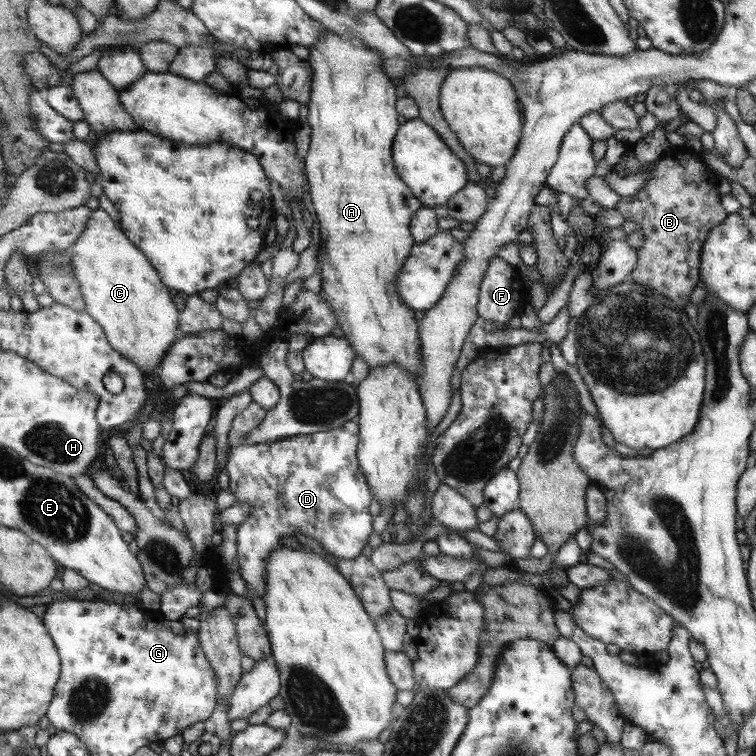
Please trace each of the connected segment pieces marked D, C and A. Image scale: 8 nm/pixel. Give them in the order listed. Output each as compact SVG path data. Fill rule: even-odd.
M349 421L341 428L337 430L327 430L322 432L315 432L314 434L291 436L282 440L274 441L273 443L264 444L247 444L237 445L231 449L229 455L227 455L227 462L224 464L224 468L228 475L228 487L231 489L231 493L235 495L237 501L247 501L249 505L249 516L236 528L236 561L239 565L238 573L245 583L247 593L245 596L251 598L252 594L263 600L265 595L265 580L264 580L264 566L271 555L271 551L281 548L279 542L281 537L289 536L294 538L294 534L299 532L303 536L309 536L321 544L325 552L333 555L336 559L351 560L361 554L361 548L365 546L369 534L371 534L371 514L367 512L367 506L371 504L371 491L369 491L368 481L365 480L364 473L361 472L359 464L356 458L356 446L359 443L359 425L356 422Z
M93 209L81 231L81 235L71 245L71 266L73 276L80 285L81 297L84 300L84 311L104 330L108 343L117 353L128 358L132 364L141 368L146 374L152 373L160 359L175 341L177 330L177 310L171 302L167 288L160 280L156 269L149 264L147 257L125 236L120 225L102 209Z
M323 31L319 35L317 41L311 43L308 47L309 55L305 60L312 70L312 81L310 84L310 96L307 103L307 124L310 126L310 142L308 145L307 156L304 159L304 174L309 184L309 194L313 210L319 226L314 229L318 240L317 253L317 269L321 275L321 291L319 295L325 297L326 304L330 306L330 310L336 316L338 322L337 328L343 331L345 339L349 345L354 348L357 357L361 357L367 365L369 371L372 368L380 368L387 364L395 364L404 368L413 381L417 382L416 374L418 374L418 353L417 353L417 332L418 324L413 320L413 310L404 306L395 293L395 283L397 283L397 273L401 269L401 265L408 258L413 248L413 238L411 234L411 218L416 210L422 207L422 204L413 196L410 188L407 188L403 181L395 172L392 156L391 144L395 142L397 134L397 112L395 112L395 84L387 78L385 71L381 69L381 58L377 57L377 53L373 53L367 45L363 43L349 41L339 33L331 31Z

